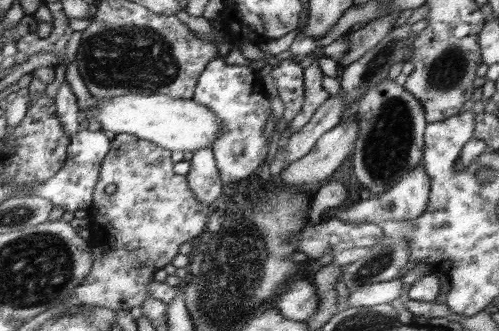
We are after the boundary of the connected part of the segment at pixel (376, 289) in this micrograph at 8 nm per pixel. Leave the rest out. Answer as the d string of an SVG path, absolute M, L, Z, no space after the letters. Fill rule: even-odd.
M400 279L390 282L376 283L358 291L350 291L348 307L374 307L374 305L390 304L402 293Z

